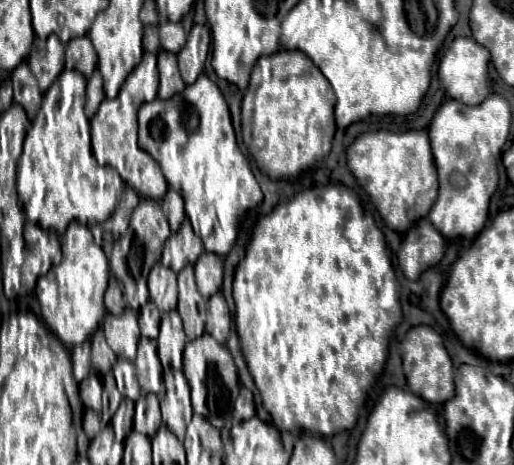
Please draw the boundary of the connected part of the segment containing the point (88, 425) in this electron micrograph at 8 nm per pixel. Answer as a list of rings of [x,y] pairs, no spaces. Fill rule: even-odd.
[[[87,409],[83,417],[83,430],[88,437],[94,437],[100,431],[100,415]]]

